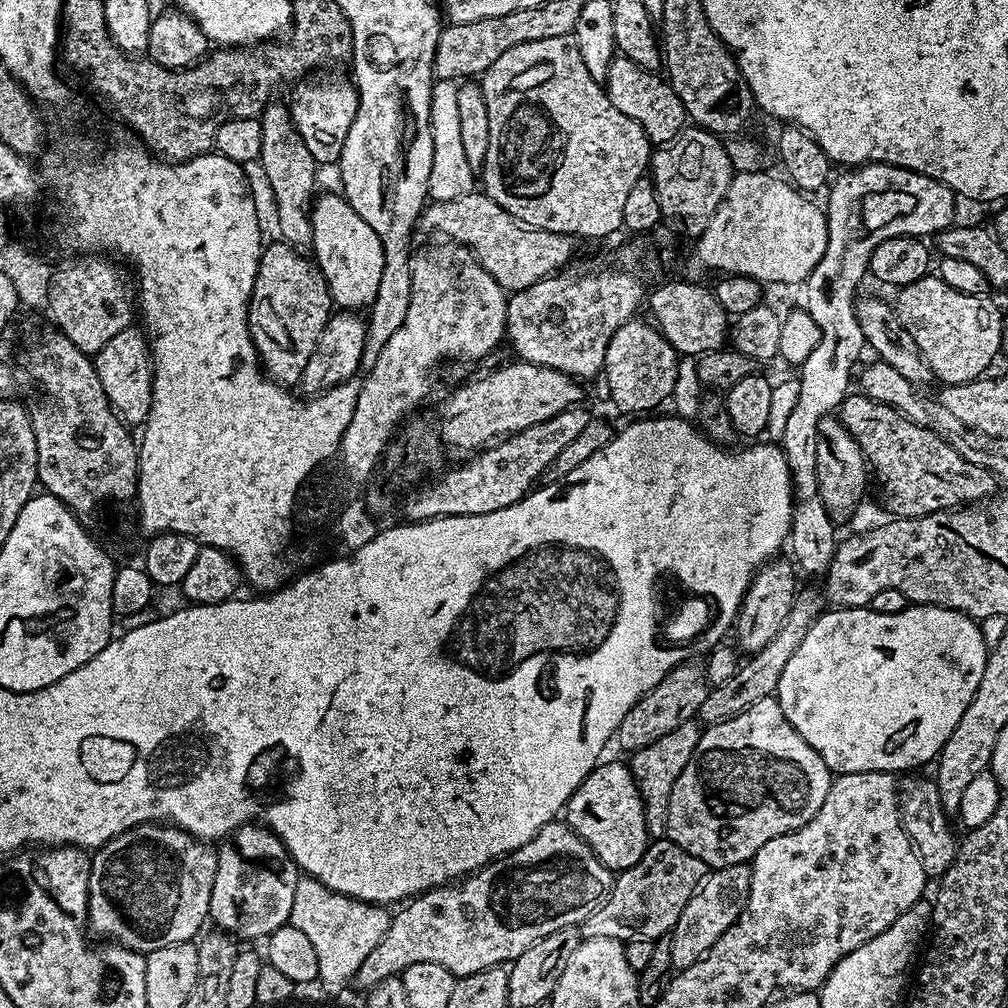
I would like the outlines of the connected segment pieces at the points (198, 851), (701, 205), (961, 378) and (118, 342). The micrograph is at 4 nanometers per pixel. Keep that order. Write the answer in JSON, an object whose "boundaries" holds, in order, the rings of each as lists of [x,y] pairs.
{"boundaries":[[[[168,822],[139,824],[106,842],[91,853],[92,869],[88,879],[88,922],[93,937],[121,944],[135,952],[149,953],[162,946],[195,941],[204,920],[209,919],[210,894],[214,894],[217,849],[197,840],[183,828]]],[[[685,127],[669,144],[661,144],[650,157],[650,179],[665,221],[673,220],[689,238],[704,232],[718,210],[733,178],[732,163],[721,137],[702,128]]],[[[929,274],[910,282],[895,293],[896,317],[910,330],[918,350],[932,367],[932,375],[941,385],[965,384],[979,380],[992,364],[995,356],[1001,355],[1002,326],[1005,317],[1000,317],[1000,308],[991,295],[975,296],[962,294],[940,280],[939,275]]],[[[129,326],[114,334],[102,350],[95,352],[94,363],[98,370],[98,382],[102,382],[102,390],[106,390],[112,411],[129,426],[143,425],[152,405],[152,354],[143,331]]]]}

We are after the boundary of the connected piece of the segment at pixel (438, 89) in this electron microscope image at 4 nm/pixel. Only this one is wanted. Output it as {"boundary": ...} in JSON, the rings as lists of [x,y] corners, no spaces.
{"boundary":[[[436,80],[433,83],[432,97],[430,98],[430,134],[434,138],[434,162],[430,162],[428,200],[454,202],[454,198],[466,198],[466,194],[477,191],[477,175],[470,164],[466,162],[466,154],[463,153],[458,115],[457,81]]]}

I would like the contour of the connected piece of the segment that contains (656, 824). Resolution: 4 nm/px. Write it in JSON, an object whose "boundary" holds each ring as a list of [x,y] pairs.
{"boundary":[[[689,722],[678,726],[678,730],[674,730],[670,734],[662,734],[662,738],[658,738],[658,742],[650,742],[650,746],[631,753],[632,777],[636,779],[636,785],[644,803],[644,817],[648,823],[649,837],[660,838],[668,831],[670,794],[674,790],[674,782],[678,782],[678,774],[682,774],[682,770],[686,770],[700,741],[701,729],[695,728],[694,725],[695,723]]]}

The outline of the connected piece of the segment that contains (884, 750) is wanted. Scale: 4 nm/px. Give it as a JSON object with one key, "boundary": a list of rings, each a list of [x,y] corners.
{"boundary":[[[913,604],[903,608],[898,614],[878,614],[871,608],[832,608],[821,611],[816,621],[810,626],[806,638],[802,638],[802,646],[794,650],[794,658],[786,662],[786,670],[782,670],[782,678],[778,678],[775,697],[782,706],[782,714],[786,714],[786,722],[818,750],[822,762],[831,768],[833,773],[846,772],[890,772],[901,774],[907,768],[920,768],[923,764],[931,765],[939,756],[946,738],[954,734],[954,726],[966,714],[966,706],[974,698],[974,690],[978,690],[978,682],[982,682],[982,670],[986,670],[986,662],[990,646],[984,641],[980,624],[964,612],[953,608],[944,608],[940,604]]]}

